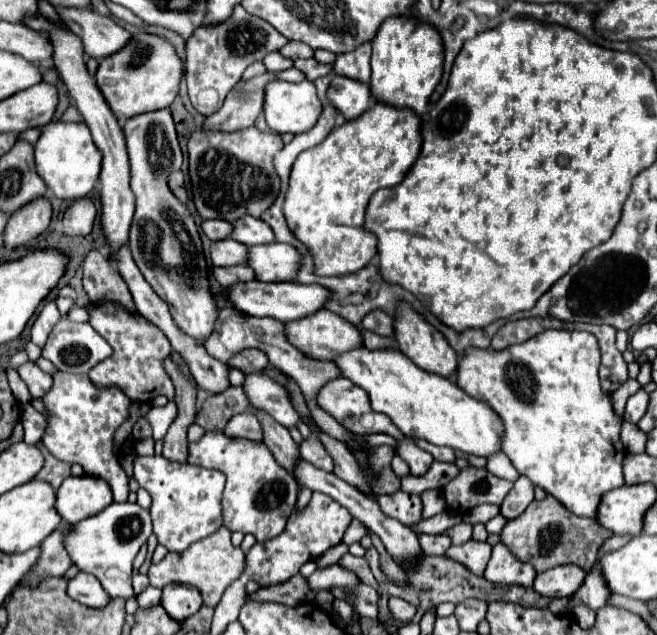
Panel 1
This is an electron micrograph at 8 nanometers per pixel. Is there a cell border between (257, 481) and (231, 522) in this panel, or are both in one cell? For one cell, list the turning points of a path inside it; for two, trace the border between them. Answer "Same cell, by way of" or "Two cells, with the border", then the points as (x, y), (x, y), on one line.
Same cell, by way of (242, 500)

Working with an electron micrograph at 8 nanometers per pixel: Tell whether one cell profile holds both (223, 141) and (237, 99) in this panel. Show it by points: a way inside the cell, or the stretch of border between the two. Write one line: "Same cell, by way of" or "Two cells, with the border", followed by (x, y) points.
Two cells, with the border (203, 127), (205, 131), (235, 132), (236, 130), (243, 130), (244, 128), (249, 128), (254, 125)

